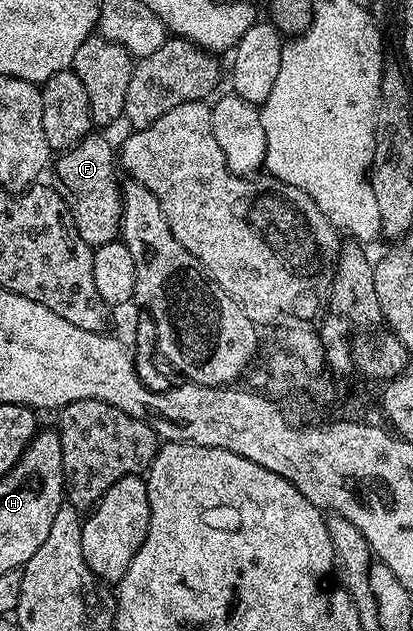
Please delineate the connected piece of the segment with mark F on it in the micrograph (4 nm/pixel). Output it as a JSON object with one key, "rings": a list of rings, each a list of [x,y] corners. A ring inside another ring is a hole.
{"rings":[[[91,134],[59,156],[62,157],[59,160],[57,157],[52,164],[53,183],[61,196],[66,197],[66,205],[80,238],[84,238],[86,245],[93,249],[119,239],[122,231],[122,189],[116,171],[115,145],[113,148],[104,137]]]}

